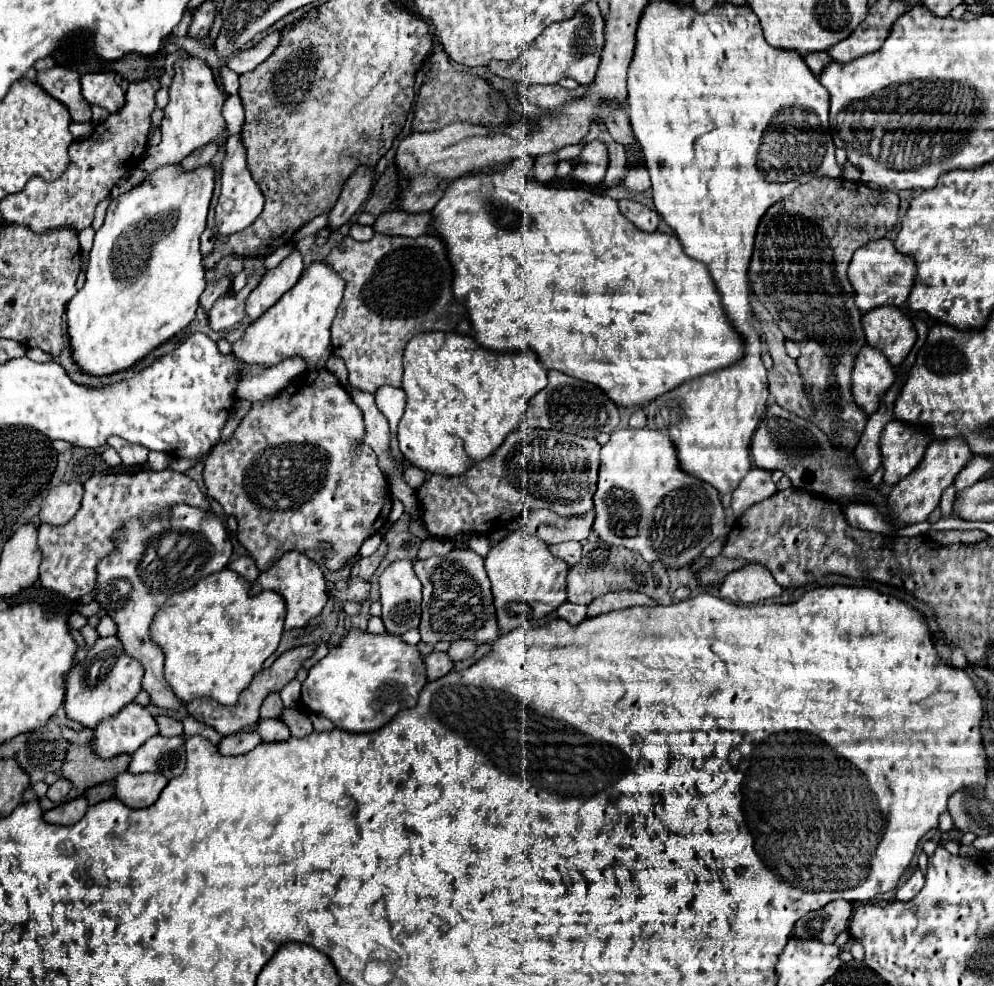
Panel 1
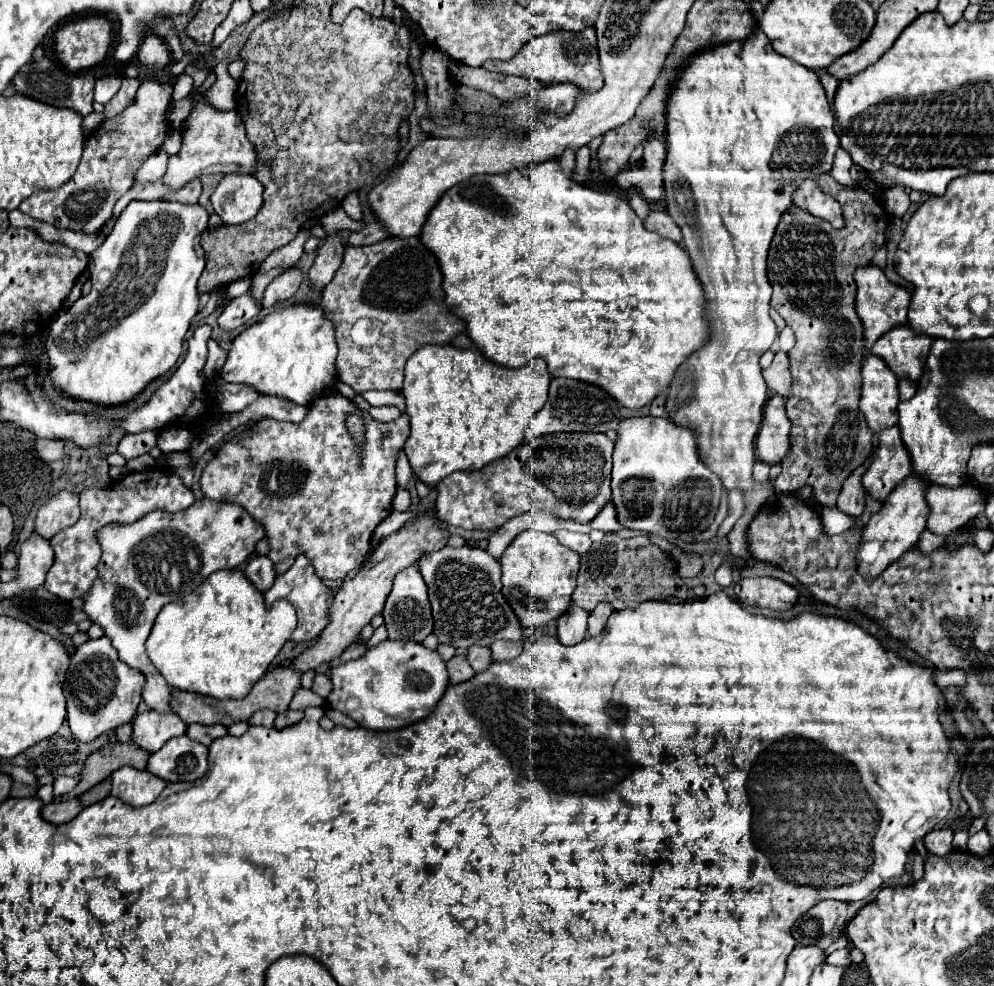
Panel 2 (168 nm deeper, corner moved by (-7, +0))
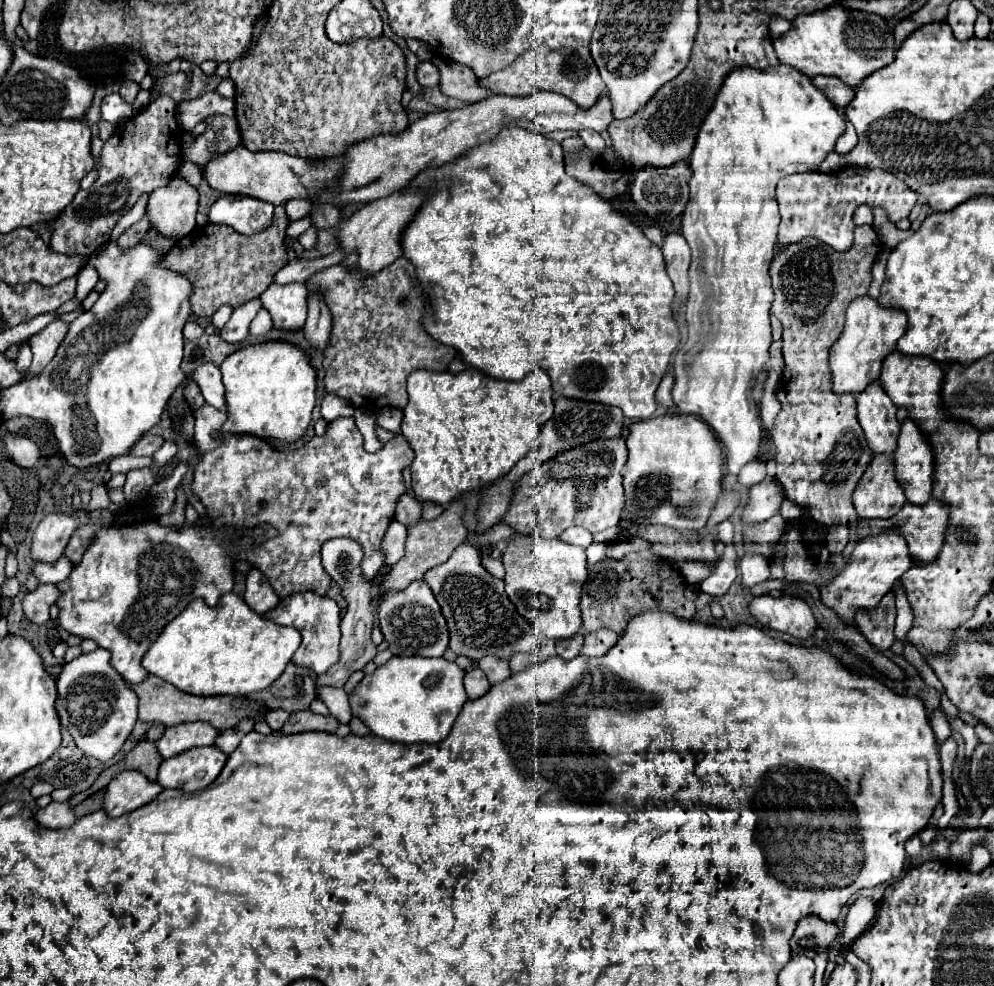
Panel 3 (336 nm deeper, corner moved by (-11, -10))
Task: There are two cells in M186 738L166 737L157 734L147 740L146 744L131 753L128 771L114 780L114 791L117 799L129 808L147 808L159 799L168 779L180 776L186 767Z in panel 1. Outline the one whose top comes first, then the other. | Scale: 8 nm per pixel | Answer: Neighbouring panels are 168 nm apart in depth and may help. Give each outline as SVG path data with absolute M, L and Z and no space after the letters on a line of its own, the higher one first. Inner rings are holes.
M152 736L146 744L131 753L128 772L154 772L167 779L180 776L186 767L185 742L185 737Z
M123 772L114 780L114 791L117 799L129 808L147 808L159 799L168 779L162 774L145 772L131 774Z

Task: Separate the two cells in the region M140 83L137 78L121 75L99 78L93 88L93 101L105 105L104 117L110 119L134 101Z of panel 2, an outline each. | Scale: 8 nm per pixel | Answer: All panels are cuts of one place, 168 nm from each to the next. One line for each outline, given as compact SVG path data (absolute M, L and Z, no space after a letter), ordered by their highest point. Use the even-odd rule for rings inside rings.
M113 75L99 78L95 81L93 88L93 101L106 105L120 91L123 76Z
M123 76L120 91L116 96L114 96L113 100L110 100L110 102L105 105L105 109L103 111L105 119L117 116L117 114L120 114L120 112L125 110L125 108L134 101L136 91L138 91L140 83L141 82L137 78L128 78Z

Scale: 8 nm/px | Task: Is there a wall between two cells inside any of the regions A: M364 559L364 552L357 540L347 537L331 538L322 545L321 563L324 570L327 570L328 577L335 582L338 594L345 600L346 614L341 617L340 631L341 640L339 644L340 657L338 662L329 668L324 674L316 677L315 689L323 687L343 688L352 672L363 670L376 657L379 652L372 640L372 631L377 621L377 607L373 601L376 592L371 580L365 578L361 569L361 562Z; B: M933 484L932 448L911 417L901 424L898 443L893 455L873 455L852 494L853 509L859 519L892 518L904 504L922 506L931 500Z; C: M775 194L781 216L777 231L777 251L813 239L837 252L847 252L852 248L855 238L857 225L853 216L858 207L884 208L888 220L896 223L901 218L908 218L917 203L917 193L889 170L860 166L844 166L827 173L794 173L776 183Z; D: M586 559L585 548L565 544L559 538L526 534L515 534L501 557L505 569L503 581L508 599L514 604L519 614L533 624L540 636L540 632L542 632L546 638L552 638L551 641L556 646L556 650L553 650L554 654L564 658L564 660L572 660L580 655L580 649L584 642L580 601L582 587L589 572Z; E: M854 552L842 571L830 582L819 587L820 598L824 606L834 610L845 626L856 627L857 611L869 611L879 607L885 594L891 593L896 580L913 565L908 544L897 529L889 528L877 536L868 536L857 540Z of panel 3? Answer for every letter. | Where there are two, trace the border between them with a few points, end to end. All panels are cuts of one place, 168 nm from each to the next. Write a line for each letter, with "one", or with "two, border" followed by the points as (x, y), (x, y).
A: one
B: two, border (893, 455), (894, 476), (907, 502)
C: one
D: two, border (581, 632), (567, 637), (553, 642)
E: one

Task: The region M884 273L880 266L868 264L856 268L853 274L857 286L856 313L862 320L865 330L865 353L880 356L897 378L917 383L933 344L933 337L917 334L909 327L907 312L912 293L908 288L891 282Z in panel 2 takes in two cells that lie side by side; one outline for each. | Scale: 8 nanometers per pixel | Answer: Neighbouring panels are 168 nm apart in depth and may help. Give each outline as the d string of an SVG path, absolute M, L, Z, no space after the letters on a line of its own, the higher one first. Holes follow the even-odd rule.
M868 264L855 269L853 274L857 286L856 313L864 325L866 338L865 353L869 353L870 347L876 343L885 332L896 326L907 324L907 312L912 299L912 293L908 288L894 284L884 274L884 270L876 264Z
M907 323L885 332L869 353L880 356L897 378L917 383L932 344L933 337L917 334Z

